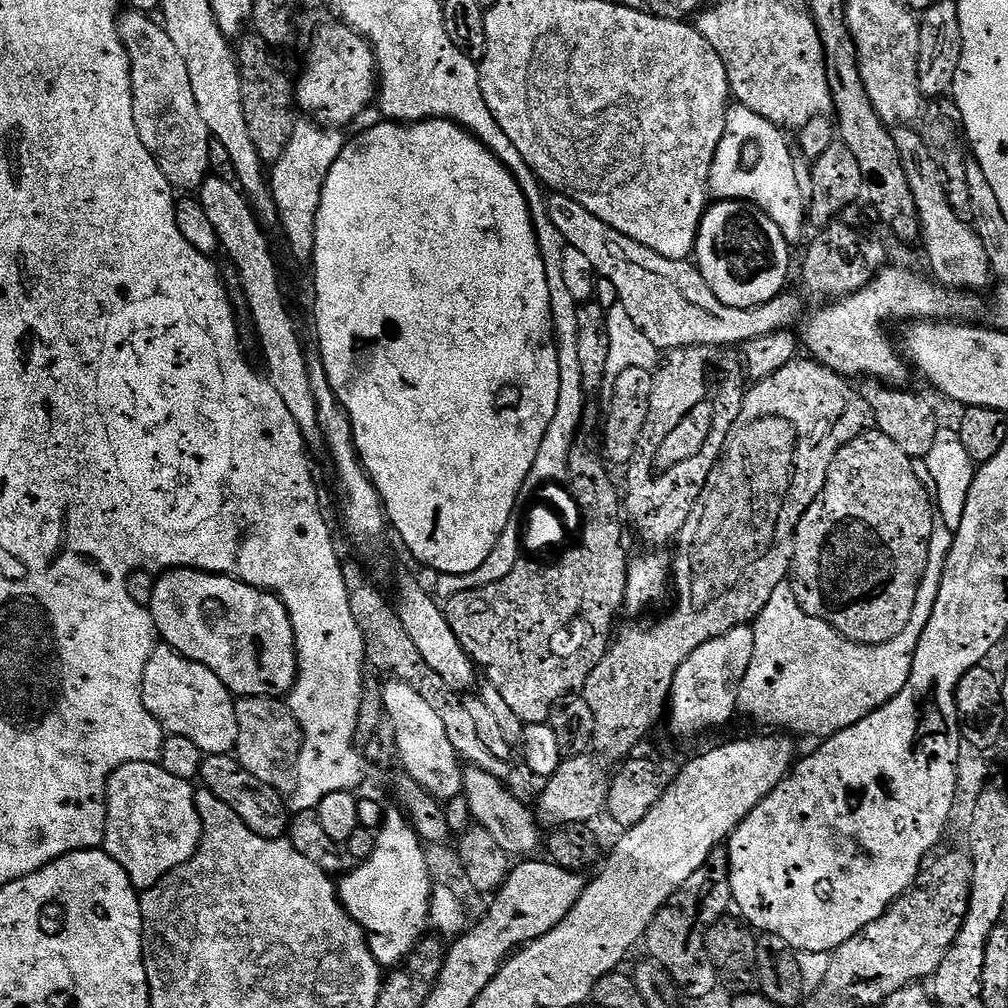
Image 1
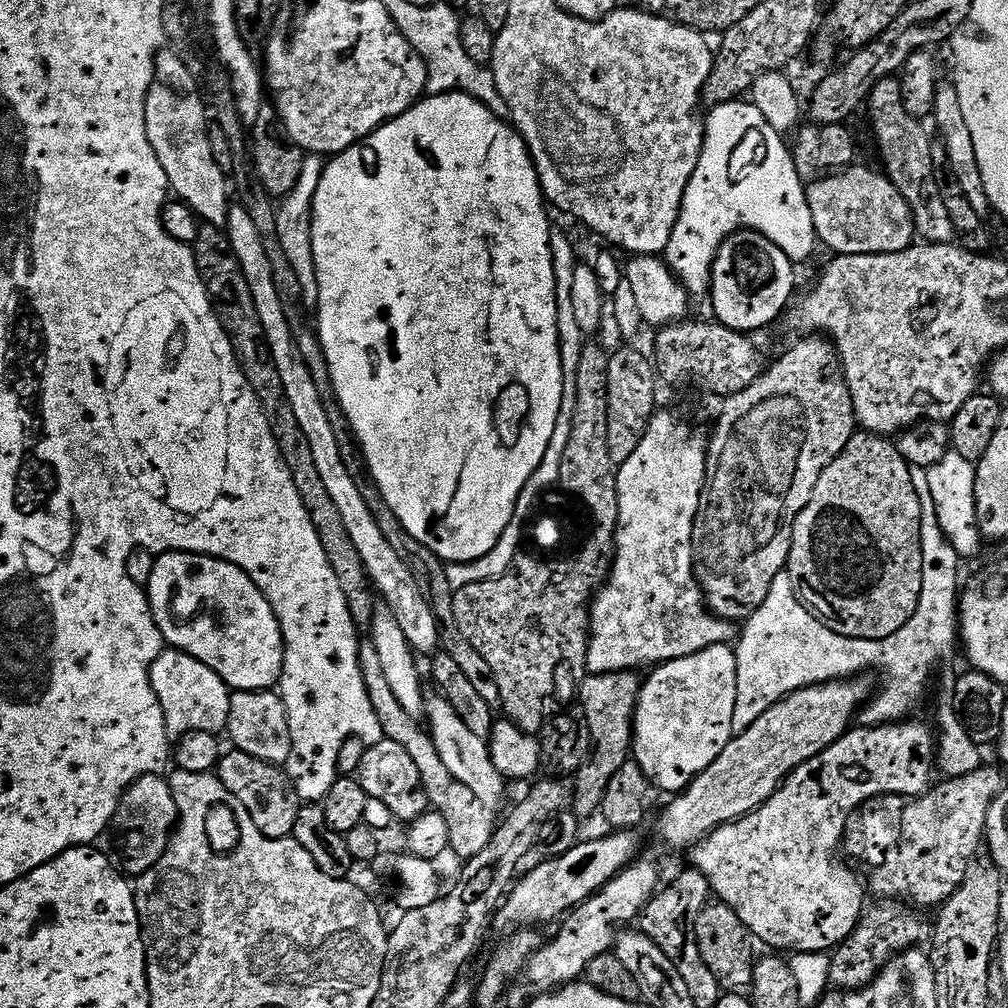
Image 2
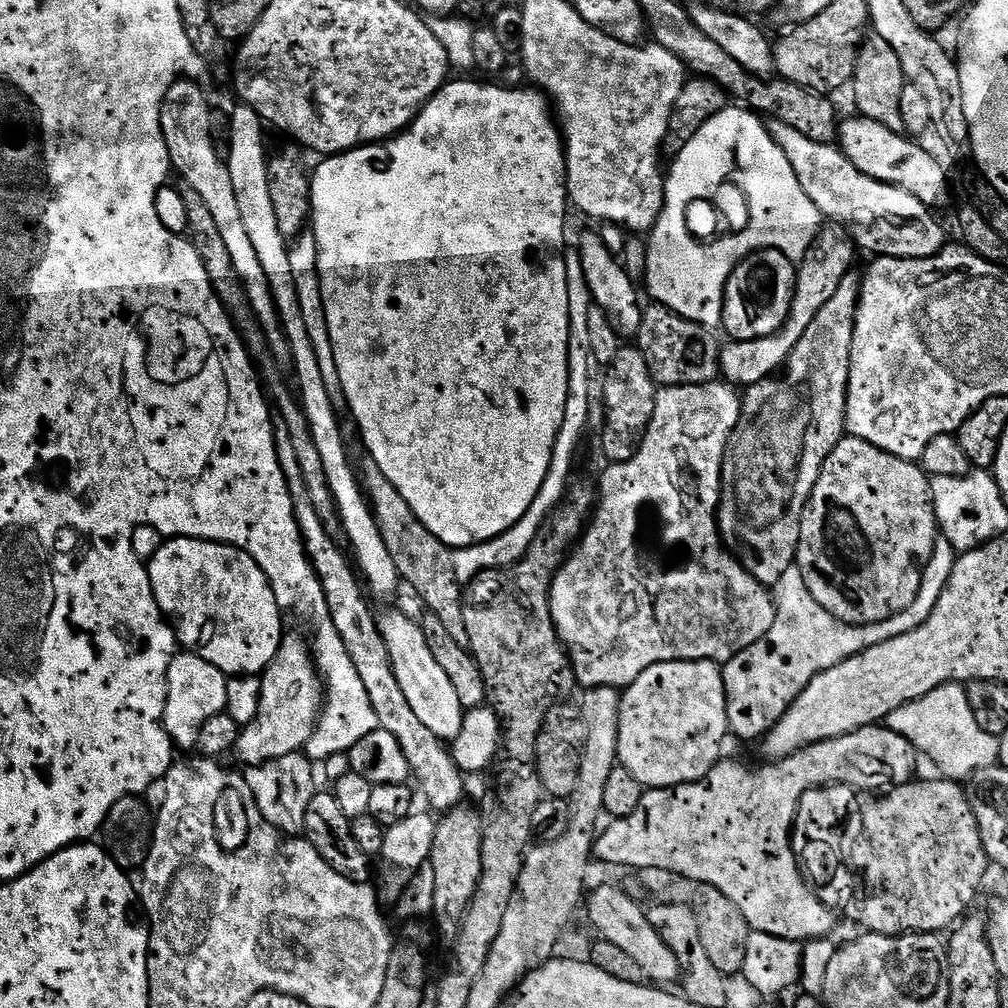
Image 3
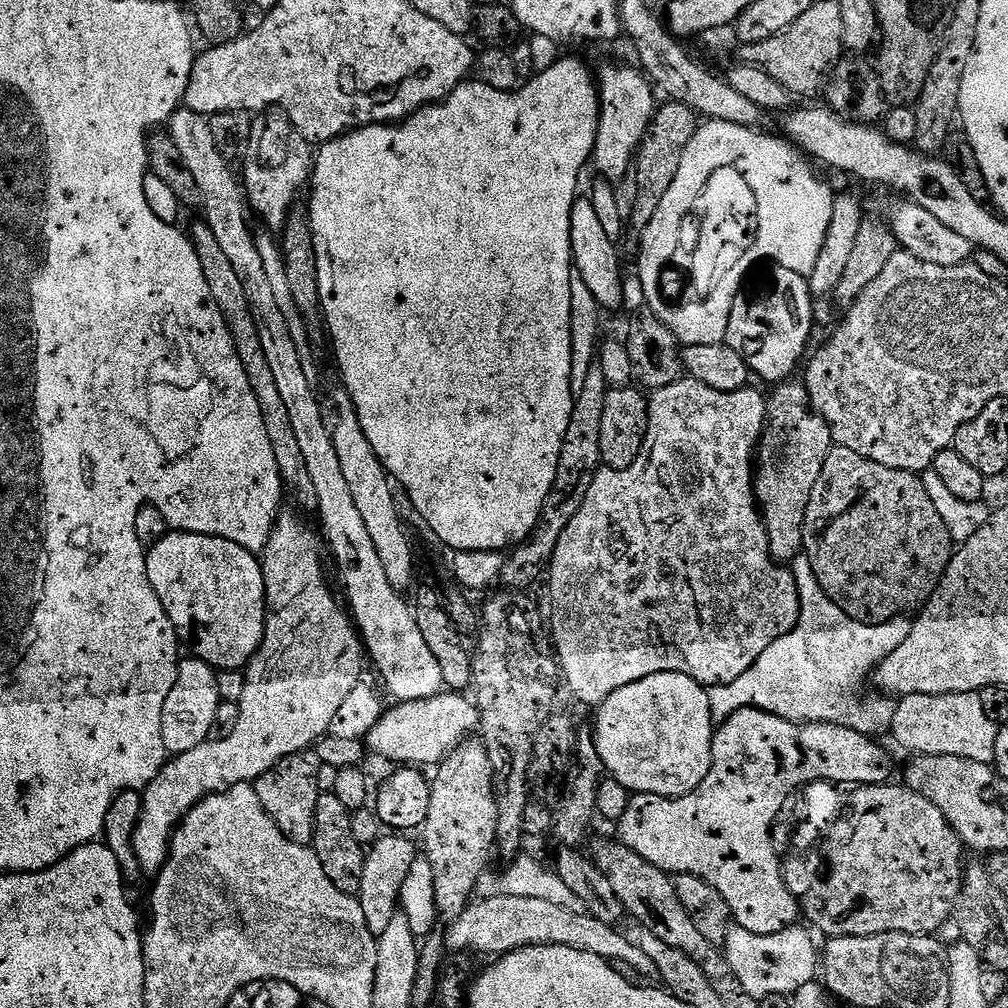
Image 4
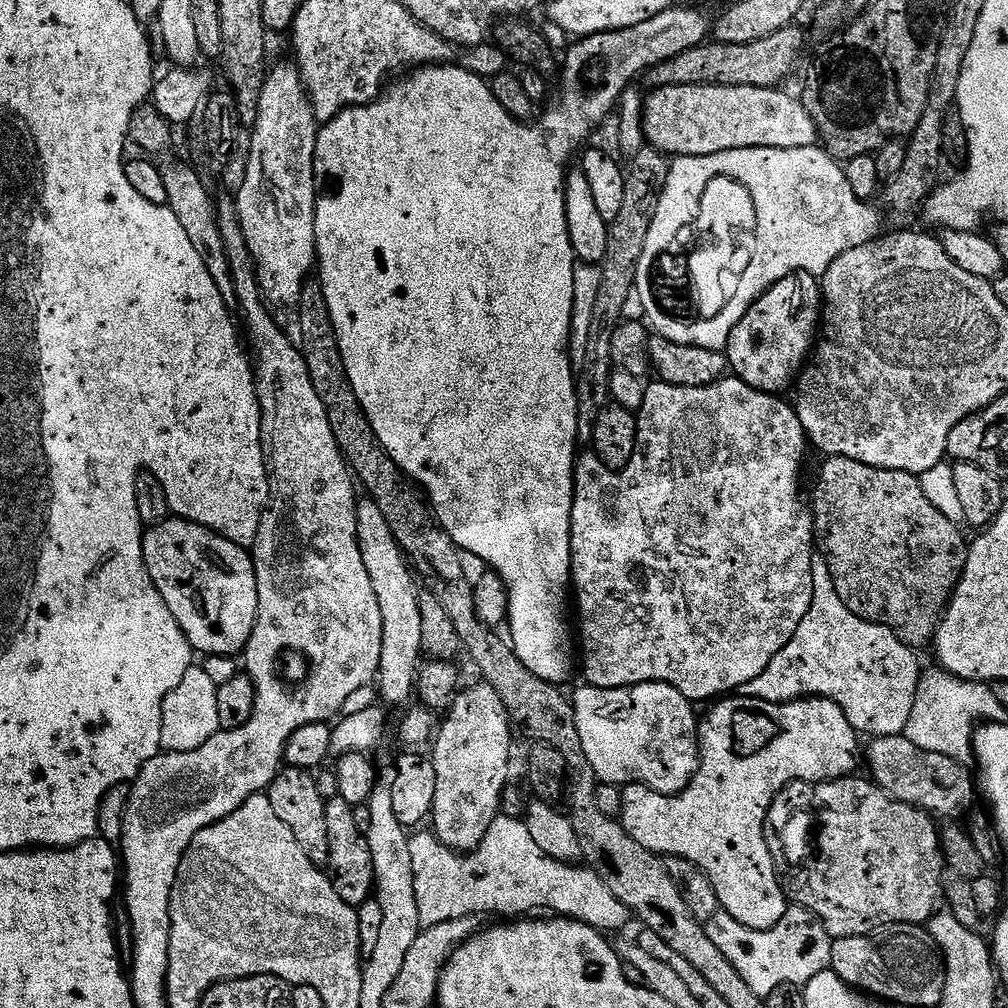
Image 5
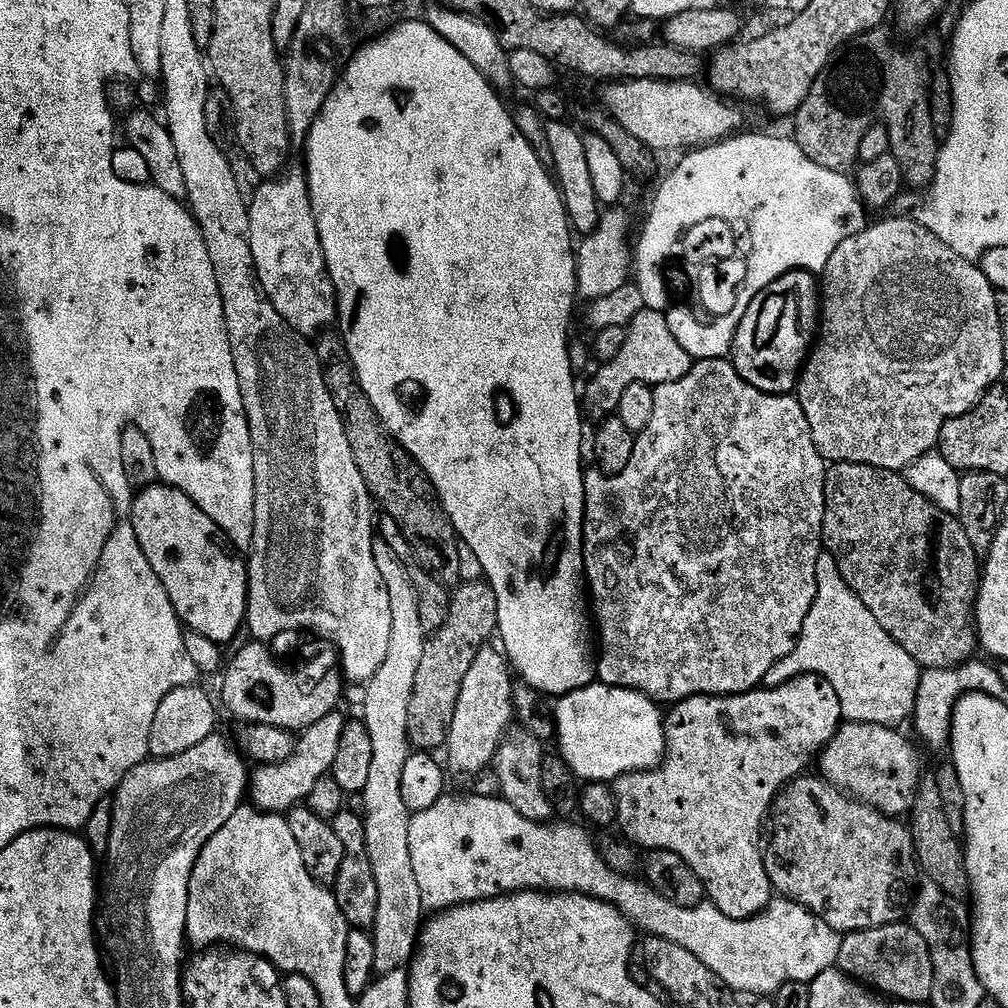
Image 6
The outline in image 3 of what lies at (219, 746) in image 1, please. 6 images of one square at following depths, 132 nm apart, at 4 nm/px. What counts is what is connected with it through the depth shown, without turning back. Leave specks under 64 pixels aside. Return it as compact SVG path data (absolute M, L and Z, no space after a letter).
M181 651L170 662L168 671L168 697L164 711L164 729L177 749L195 749L198 742L198 730L209 718L227 709L226 686L229 677L225 676L218 666L210 666L210 662L202 662L193 652Z

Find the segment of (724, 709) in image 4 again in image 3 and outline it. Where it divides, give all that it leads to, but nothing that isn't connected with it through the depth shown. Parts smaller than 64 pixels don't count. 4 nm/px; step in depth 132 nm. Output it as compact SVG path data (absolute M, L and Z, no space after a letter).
M937 535L930 562L926 562L924 567L918 598L914 598L906 610L883 620L881 624L847 624L834 618L834 614L822 610L822 606L814 602L814 594L806 590L806 578L802 578L802 570L795 566L786 570L786 574L782 574L782 578L778 578L774 585L774 626L770 626L762 640L754 642L754 646L742 650L742 654L723 665L729 733L740 740L759 741L765 732L777 724L782 714L786 714L798 694L802 694L802 690L806 690L808 683L818 674L846 662L846 658L854 654L862 654L870 646L878 646L890 638L918 630L918 626L922 626L922 622L934 614L934 606L938 606L942 590L946 582L950 582L957 555L948 539Z

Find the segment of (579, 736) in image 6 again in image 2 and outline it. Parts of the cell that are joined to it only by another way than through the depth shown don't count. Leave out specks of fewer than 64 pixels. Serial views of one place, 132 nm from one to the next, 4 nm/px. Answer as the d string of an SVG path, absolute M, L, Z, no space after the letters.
M715 644L698 654L690 654L686 658L678 658L677 660L667 660L665 664L659 665L653 672L656 673L649 680L645 679L643 681L636 701L636 726L632 739L631 755L638 762L638 766L642 766L644 773L652 779L653 784L661 793L672 792L671 794L679 794L692 785L694 778L698 778L698 774L705 772L716 761L718 754L722 754L722 750L726 750L726 746L733 738L734 706L738 698L738 662L736 661L735 651L729 645Z

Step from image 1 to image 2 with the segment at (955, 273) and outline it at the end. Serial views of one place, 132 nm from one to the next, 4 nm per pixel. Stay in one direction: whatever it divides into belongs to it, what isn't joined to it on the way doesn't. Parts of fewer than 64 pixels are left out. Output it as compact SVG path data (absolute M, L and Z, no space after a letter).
M884 79L874 85L866 101L867 110L872 115L872 130L884 158L883 171L898 194L906 198L919 239L929 244L953 243L956 231L954 222L950 222L950 210L946 210L946 202L942 202L942 180L936 177L936 156L932 153L932 140L924 129L925 125L915 120L906 110L899 79Z

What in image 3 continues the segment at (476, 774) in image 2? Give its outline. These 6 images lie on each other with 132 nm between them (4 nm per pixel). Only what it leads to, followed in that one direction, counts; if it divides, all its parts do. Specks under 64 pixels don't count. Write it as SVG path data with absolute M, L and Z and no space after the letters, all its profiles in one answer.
M388 612L379 617L380 633L386 642L386 650L390 650L390 662L394 666L394 678L398 678L398 686L402 686L402 694L406 694L406 702L414 709L414 715L426 725L439 740L451 742L462 730L466 710L458 702L458 694L450 677L442 671L442 666L430 654L430 646L426 646L423 627L416 624L404 612Z

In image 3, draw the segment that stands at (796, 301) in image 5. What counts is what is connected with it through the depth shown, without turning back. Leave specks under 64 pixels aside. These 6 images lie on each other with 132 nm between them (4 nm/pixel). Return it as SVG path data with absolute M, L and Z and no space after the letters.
M761 248L748 253L732 271L724 287L723 331L728 331L732 340L757 340L776 335L788 320L795 285L796 268L786 254L777 248Z

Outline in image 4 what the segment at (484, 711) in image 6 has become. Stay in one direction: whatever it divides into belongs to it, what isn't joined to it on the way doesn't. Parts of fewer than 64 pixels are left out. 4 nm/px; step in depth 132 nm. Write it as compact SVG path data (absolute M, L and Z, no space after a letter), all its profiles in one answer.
M476 738L458 745L435 772L436 777L430 780L430 810L422 827L422 852L434 870L439 915L451 922L468 909L472 891L479 886L488 868L492 848L494 852L497 847L496 786L488 752Z

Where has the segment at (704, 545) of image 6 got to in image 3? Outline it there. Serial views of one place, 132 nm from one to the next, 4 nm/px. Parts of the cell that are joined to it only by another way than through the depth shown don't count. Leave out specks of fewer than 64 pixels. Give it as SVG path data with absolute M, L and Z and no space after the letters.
M727 383L683 384L673 388L661 387L656 393L656 409L652 415L650 426L646 430L646 438L634 458L625 464L614 464L605 467L604 477L598 480L598 499L596 507L584 529L584 535L576 541L568 559L556 572L552 579L550 598L550 614L556 627L556 633L564 651L568 653L570 672L581 684L581 689L628 688L650 666L675 660L709 660L721 666L728 663L742 650L754 646L754 642L762 640L774 626L776 602L773 593L765 585L755 580L744 569L733 553L724 547L720 538L720 530L716 522L716 511L720 509L720 479L724 455L728 449L728 439L740 417L741 397Z

